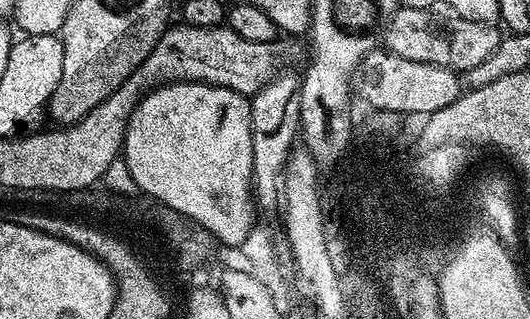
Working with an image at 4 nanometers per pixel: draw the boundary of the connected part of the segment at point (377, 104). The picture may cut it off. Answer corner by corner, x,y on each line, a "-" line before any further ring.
376,49
359,62
353,76
353,87
358,98
360,95
375,111
392,111
401,117
426,117
459,99
459,79
460,76
448,67
425,65
425,61
409,61
406,57
397,57
397,53
392,51

